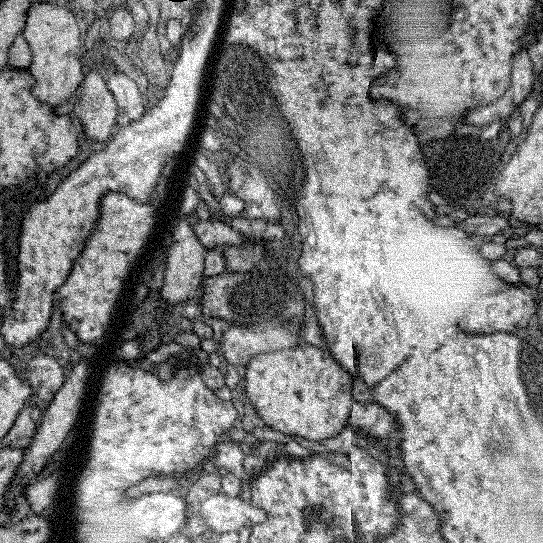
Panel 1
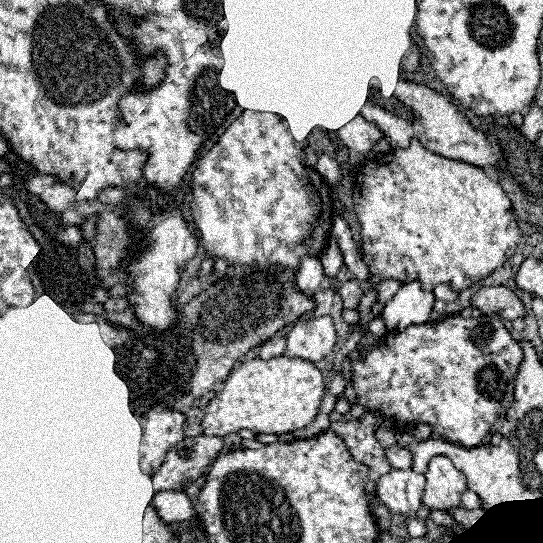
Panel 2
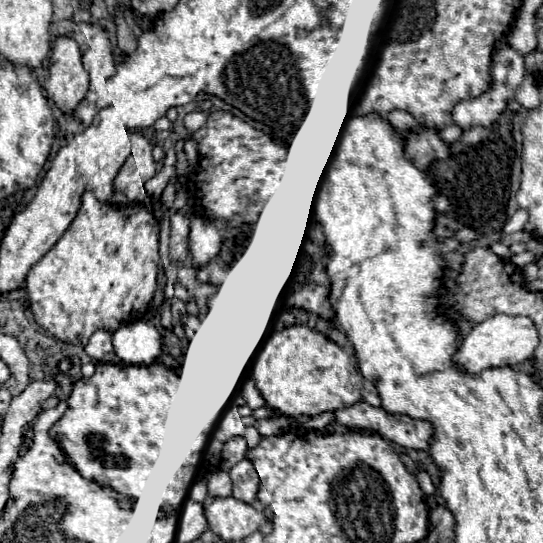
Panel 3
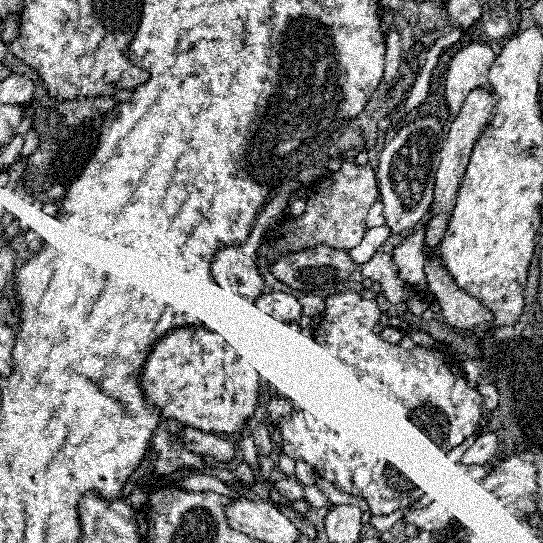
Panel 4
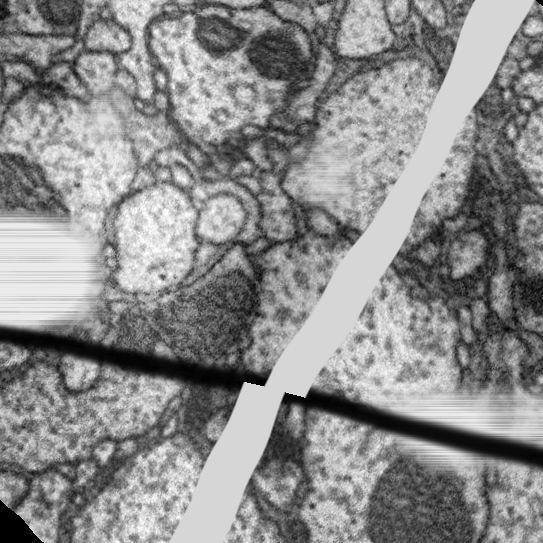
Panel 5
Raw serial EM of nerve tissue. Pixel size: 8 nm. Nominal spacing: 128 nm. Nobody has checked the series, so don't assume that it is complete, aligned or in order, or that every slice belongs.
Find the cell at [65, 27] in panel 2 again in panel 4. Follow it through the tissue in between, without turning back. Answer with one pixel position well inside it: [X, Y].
[76, 24]

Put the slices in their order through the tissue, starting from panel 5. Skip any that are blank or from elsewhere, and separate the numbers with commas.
5, 2, 3, 1, 4

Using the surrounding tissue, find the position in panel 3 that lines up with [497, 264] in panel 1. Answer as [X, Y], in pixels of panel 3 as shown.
[516, 281]

